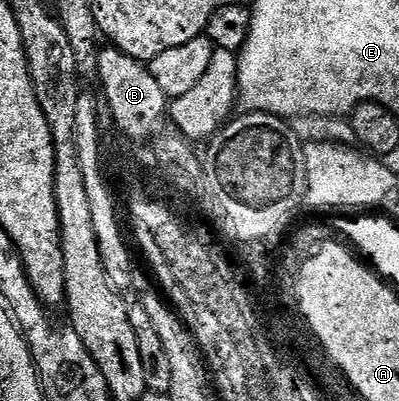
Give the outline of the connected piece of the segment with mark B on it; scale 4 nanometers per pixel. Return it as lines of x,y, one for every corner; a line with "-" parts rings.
106,45
99,50
100,88
106,93
106,101
110,105
109,114
113,126
118,131
135,141
153,140
162,131
164,120
168,115
168,100
164,89
156,82
156,77
148,70
141,59
128,57
119,47

